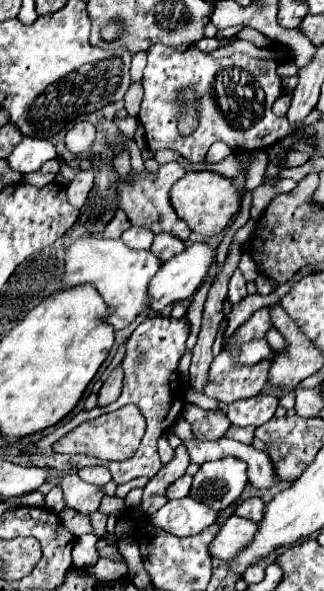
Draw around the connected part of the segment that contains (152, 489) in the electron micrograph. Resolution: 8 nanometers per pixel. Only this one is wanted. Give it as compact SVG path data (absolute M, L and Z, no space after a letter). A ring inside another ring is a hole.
M182 444L182 446L176 448L174 460L172 460L170 464L166 464L166 466L148 482L148 486L144 488L142 510L146 510L148 516L152 516L154 512L158 512L158 510L168 502L168 498L166 498L168 486L186 472L188 464L190 464L190 458L186 456L186 448L184 448L184 444Z

